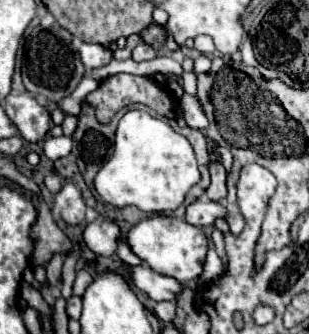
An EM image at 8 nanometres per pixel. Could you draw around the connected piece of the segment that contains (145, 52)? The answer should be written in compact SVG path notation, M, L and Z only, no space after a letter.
M139 43L135 49L133 49L133 59L135 61L147 61L147 59L155 59L155 49L145 45L145 43Z

